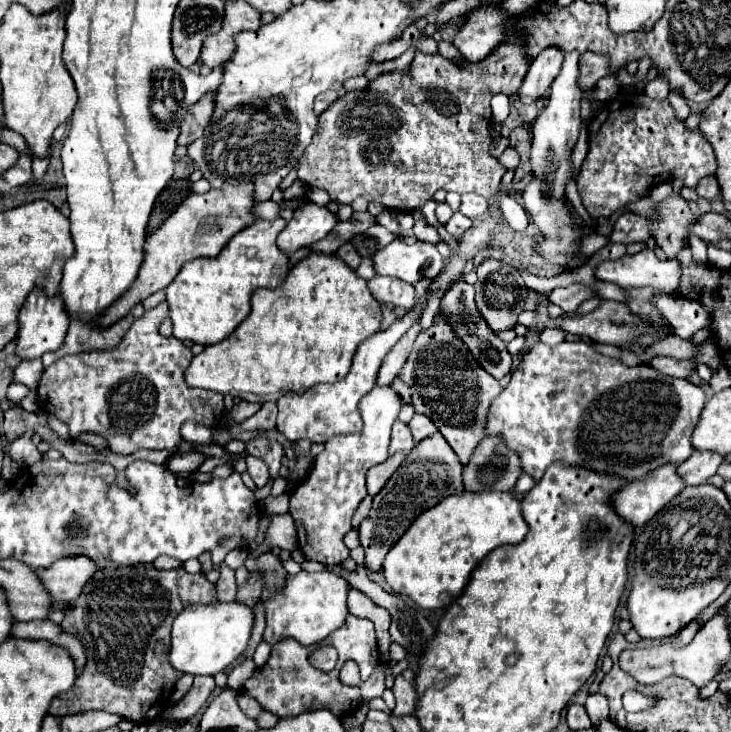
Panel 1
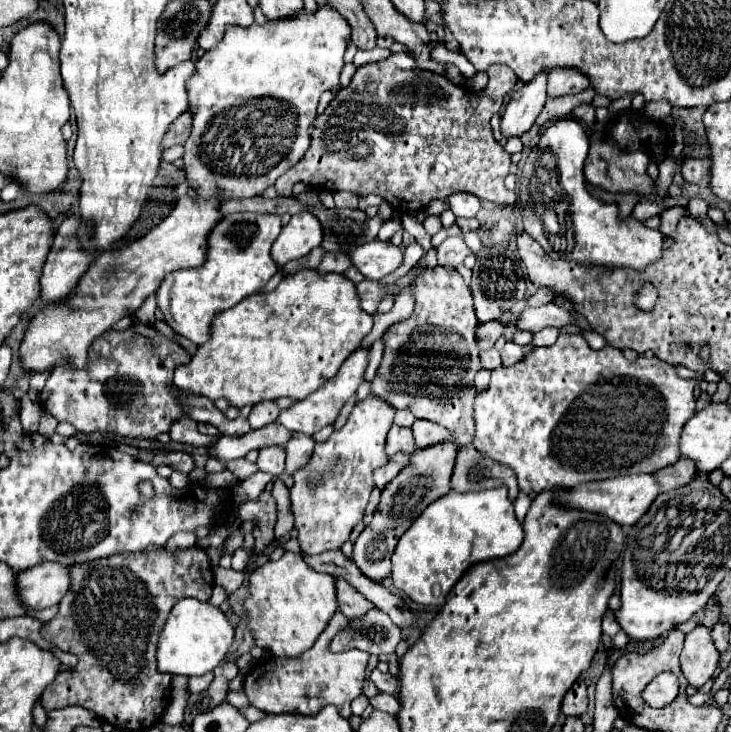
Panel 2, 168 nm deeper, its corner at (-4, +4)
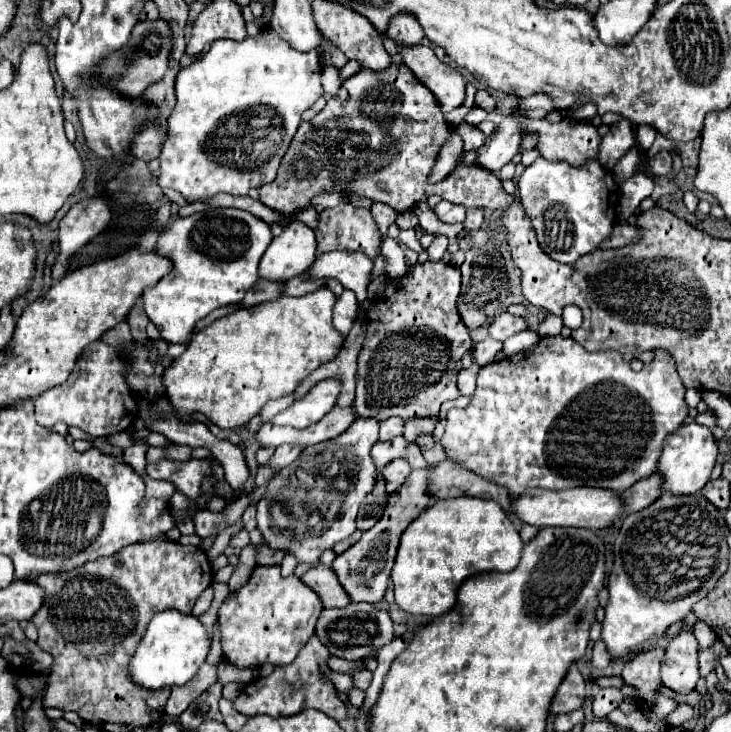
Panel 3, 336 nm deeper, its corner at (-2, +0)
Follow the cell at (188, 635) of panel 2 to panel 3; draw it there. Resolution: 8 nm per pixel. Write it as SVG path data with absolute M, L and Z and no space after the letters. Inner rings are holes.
M164 610L156 614L138 644L138 650L130 662L130 676L136 684L156 690L164 686L182 686L192 680L210 652L210 636L206 626L192 614L180 614L178 610Z

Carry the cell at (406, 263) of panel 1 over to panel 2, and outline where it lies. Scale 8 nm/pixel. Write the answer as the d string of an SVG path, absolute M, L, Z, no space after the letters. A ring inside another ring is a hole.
M372 240L350 250L348 258L366 280L380 280L382 276L394 272L400 266L402 254L402 248L396 248L390 242Z

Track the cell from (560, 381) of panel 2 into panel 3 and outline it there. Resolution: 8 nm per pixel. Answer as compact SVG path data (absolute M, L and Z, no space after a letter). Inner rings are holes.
M554 336L554 338L542 338L532 350L524 350L520 354L514 354L510 358L504 358L500 362L492 362L484 366L478 374L476 382L476 392L470 398L470 404L466 408L452 408L446 414L446 430L442 436L442 444L446 448L448 458L460 462L462 466L474 470L476 474L508 486L510 494L522 494L524 490L530 488L544 488L544 490L562 490L562 488L572 488L572 486L598 486L598 488L610 488L610 490L626 490L632 484L636 484L642 478L648 478L656 472L656 460L660 458L660 446L672 430L676 430L686 418L688 418L688 406L684 400L686 388L680 382L680 376L676 374L676 366L670 358L668 352L656 350L656 360L652 364L646 364L640 372L634 372L628 362L618 352L606 350L606 352L588 352L584 350L574 338L564 338L564 336Z

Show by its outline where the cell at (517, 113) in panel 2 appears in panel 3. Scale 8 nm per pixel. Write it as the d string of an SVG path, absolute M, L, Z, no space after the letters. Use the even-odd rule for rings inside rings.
M514 110L502 116L502 122L494 128L494 132L486 138L486 142L478 148L478 164L486 170L498 174L504 164L508 164L518 152L524 134L520 134L520 122L524 116Z

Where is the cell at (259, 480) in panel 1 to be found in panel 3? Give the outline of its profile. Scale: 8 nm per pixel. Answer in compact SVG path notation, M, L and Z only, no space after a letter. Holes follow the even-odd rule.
M284 444L284 446L278 446L268 462L268 466L272 468L272 472L280 472L284 466L292 464L298 456L300 456L302 448L300 446L290 446L290 444Z

